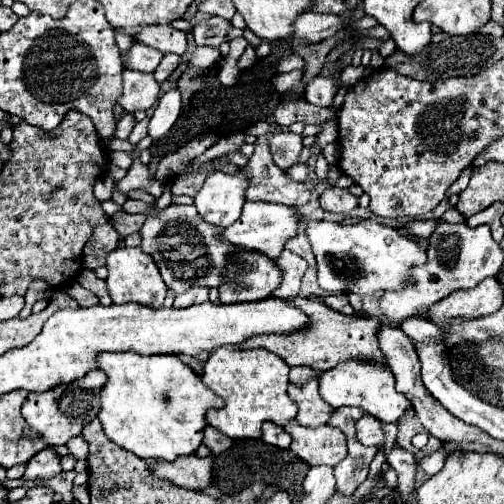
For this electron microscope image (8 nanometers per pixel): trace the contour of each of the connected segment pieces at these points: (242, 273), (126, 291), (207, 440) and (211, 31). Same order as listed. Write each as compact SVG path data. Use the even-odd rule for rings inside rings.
M243 249L229 257L223 271L221 303L259 301L273 295L281 283L281 269L259 251Z
M119 247L119 249L111 251L107 255L107 269L109 269L107 287L109 287L109 295L111 295L113 303L121 305L121 303L133 301L133 303L147 305L153 309L163 307L167 287L161 279L161 273L159 273L155 261L141 247Z
M205 427L205 437L203 437L203 443L211 449L213 455L219 455L227 449L231 449L233 441L229 437L225 437L223 433L215 431L215 427Z
M211 17L207 21L201 21L199 25L195 25L193 37L197 45L207 45L207 47L219 47L221 43L229 41L227 33L231 29L231 21L223 19L223 17Z

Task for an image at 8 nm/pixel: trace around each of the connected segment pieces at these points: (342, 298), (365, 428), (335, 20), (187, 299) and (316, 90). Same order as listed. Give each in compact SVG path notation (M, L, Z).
M329 295L323 301L329 307L333 307L335 311L339 311L339 313L345 313L345 315L353 315L355 313L353 307L351 307L351 303L349 303L349 299L347 299L347 295Z
M365 413L357 421L357 441L363 443L363 445L383 445L385 443L383 421Z
M307 11L303 15L299 15L299 19L295 21L295 31L293 31L293 39L307 39L307 41L323 41L327 37L333 37L339 29L341 29L343 19L339 15L333 13L315 13L315 11Z
M191 287L187 293L177 295L173 307L191 307L197 303L203 303L209 299L209 289L207 287Z
M317 77L305 89L305 99L317 107L331 107L335 93L337 93L337 85L331 77Z

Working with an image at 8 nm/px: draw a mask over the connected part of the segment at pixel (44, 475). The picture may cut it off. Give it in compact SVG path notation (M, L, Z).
M49 445L27 463L25 479L51 479L59 473L61 473L61 455L57 455L55 447Z

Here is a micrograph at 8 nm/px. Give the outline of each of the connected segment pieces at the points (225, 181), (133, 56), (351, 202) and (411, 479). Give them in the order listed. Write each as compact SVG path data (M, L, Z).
M221 171L209 175L201 191L195 195L195 207L199 215L207 223L229 227L241 217L247 185L249 181L243 171L235 175L227 175Z
M133 43L133 47L127 53L127 69L143 71L143 73L153 73L157 65L161 63L163 53L157 49L151 49L143 43Z
M339 187L325 189L321 193L319 201L321 201L321 207L325 211L341 213L341 215L347 215L349 211L353 211L359 205L359 199L355 195L351 195L349 189L339 189Z
M393 449L391 455L387 457L389 465L397 471L399 483L397 483L397 491L401 493L403 501L411 503L411 497L415 493L415 473L417 473L417 463L415 463L415 455L405 451L405 449Z

